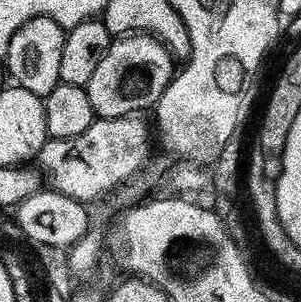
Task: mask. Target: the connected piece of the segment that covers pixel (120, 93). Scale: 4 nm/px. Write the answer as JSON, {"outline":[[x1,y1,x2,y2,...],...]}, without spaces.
{"outline":[[129,33,123,37,113,38,110,49,106,49,106,57,102,57,98,69,94,69,94,77,88,82,90,105,94,105,97,116,102,119,113,119,123,115,144,113,144,110,155,108,162,97,166,85,174,74,174,56,157,36,151,33]]}

